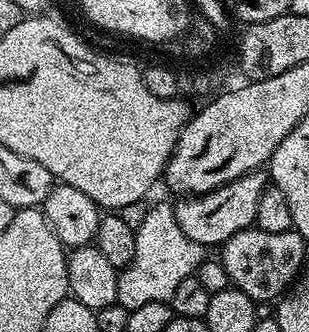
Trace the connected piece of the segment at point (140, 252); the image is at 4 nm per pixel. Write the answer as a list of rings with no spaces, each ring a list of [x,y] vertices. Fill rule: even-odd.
[[[169,202],[150,206],[145,220],[135,232],[134,257],[118,277],[117,299],[127,311],[150,301],[170,302],[174,290],[185,277],[194,274],[206,258],[206,250],[190,241],[177,224],[174,206]]]

